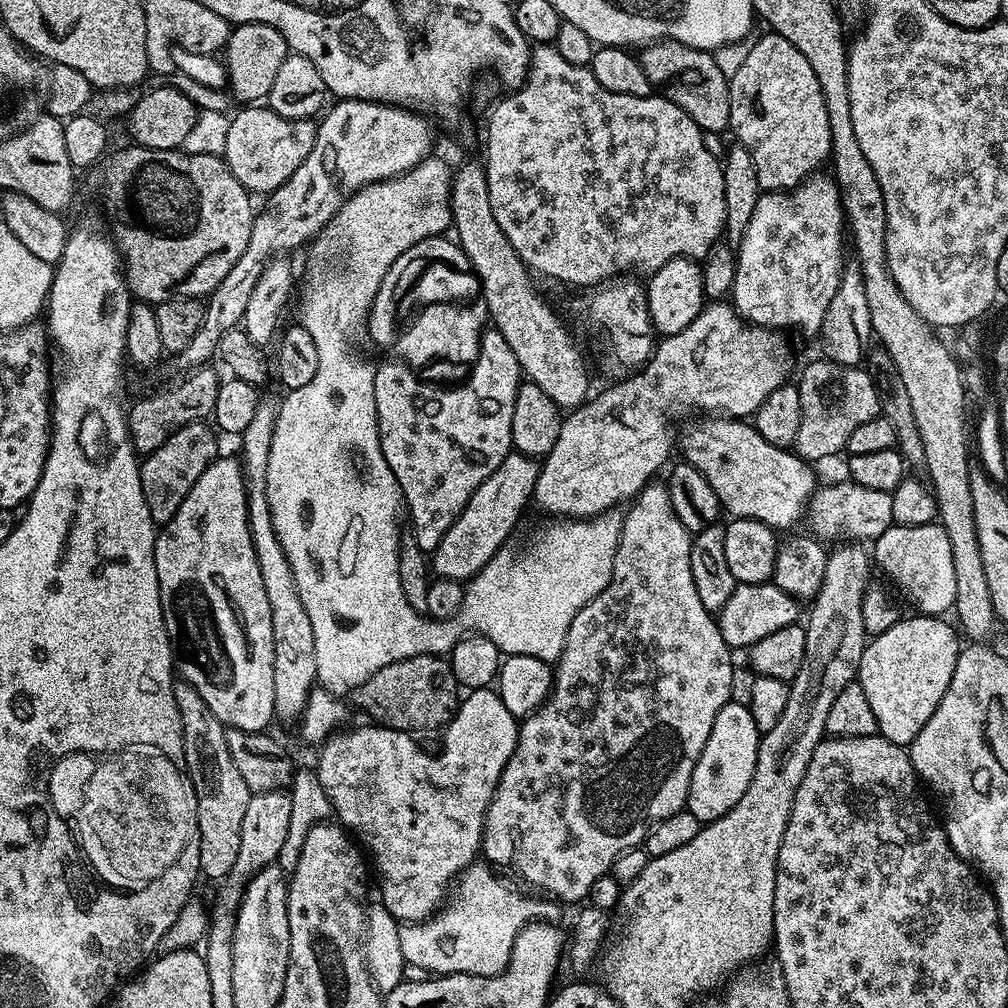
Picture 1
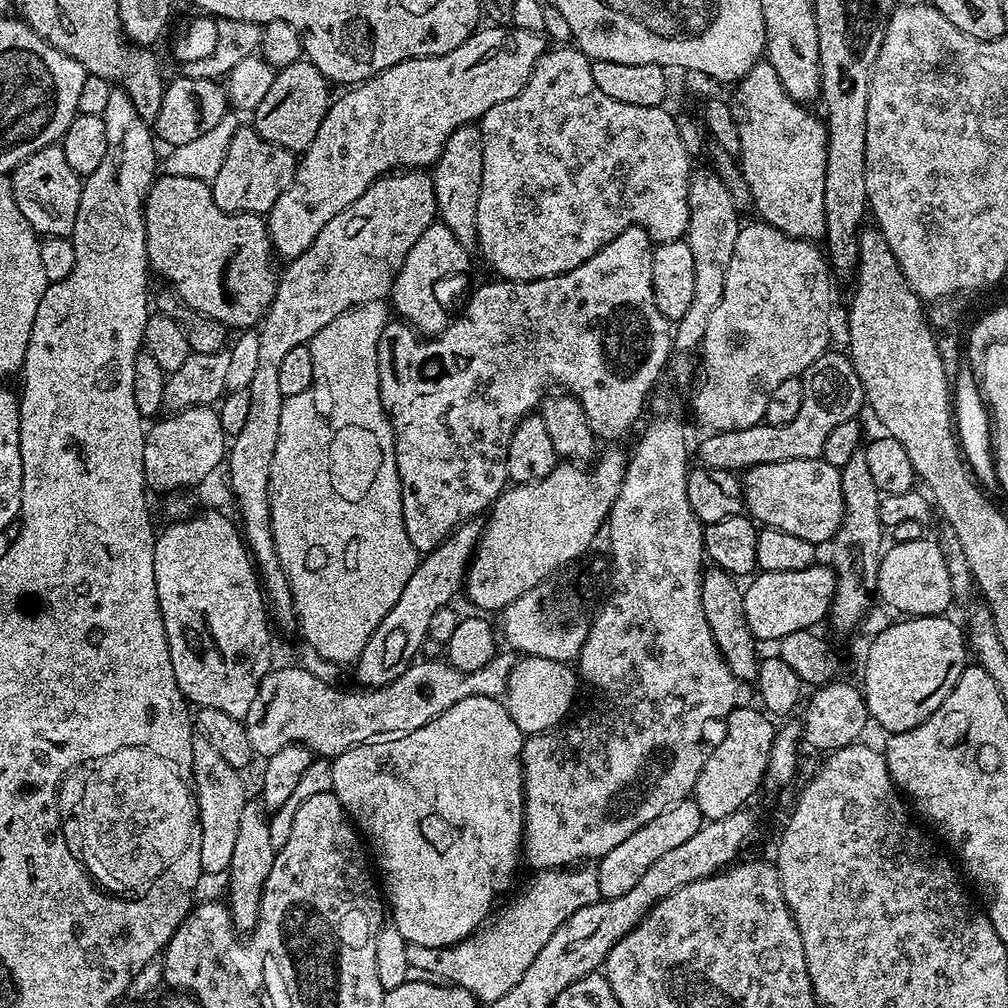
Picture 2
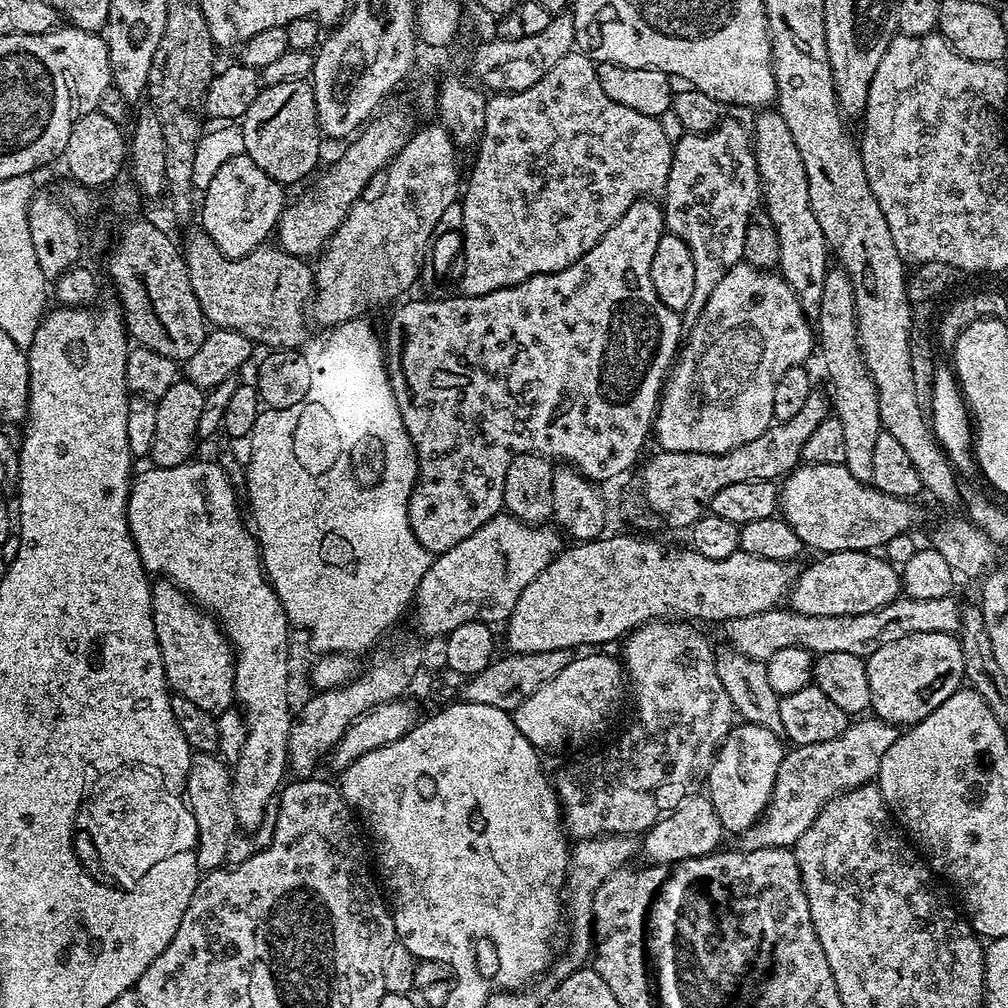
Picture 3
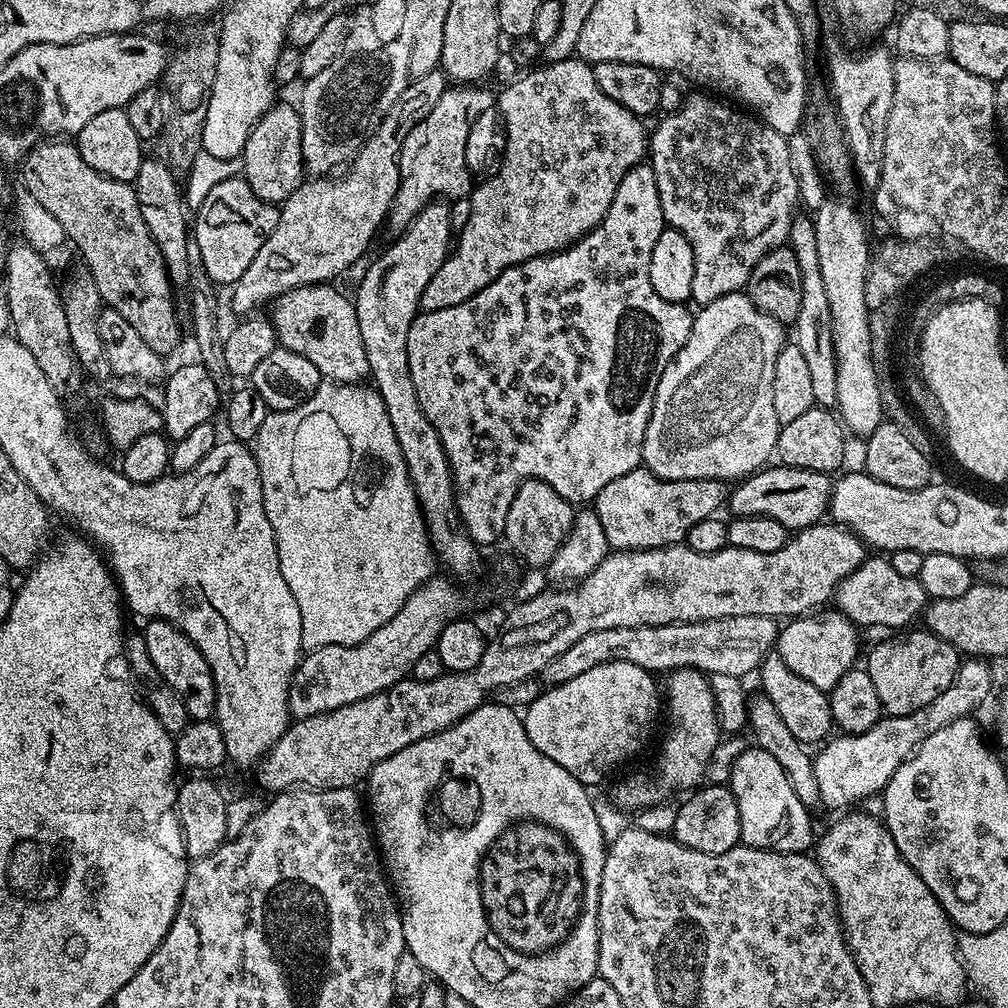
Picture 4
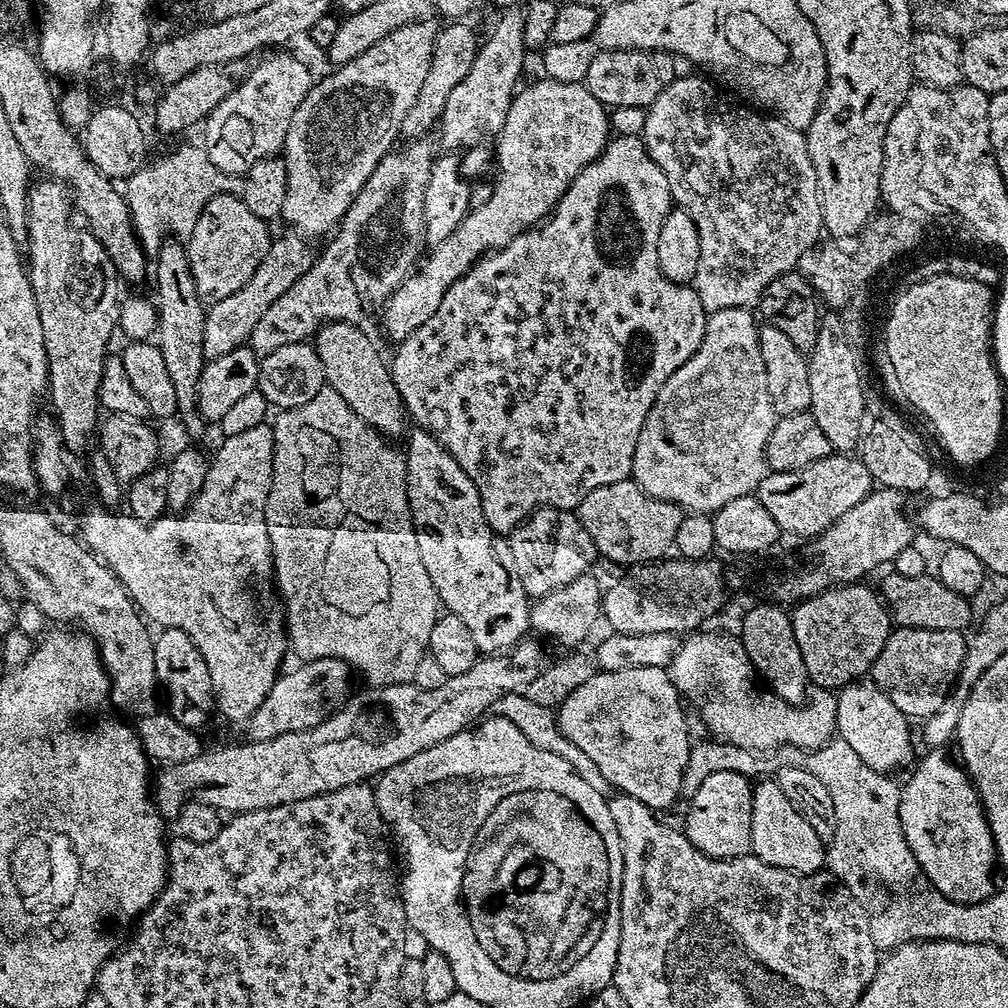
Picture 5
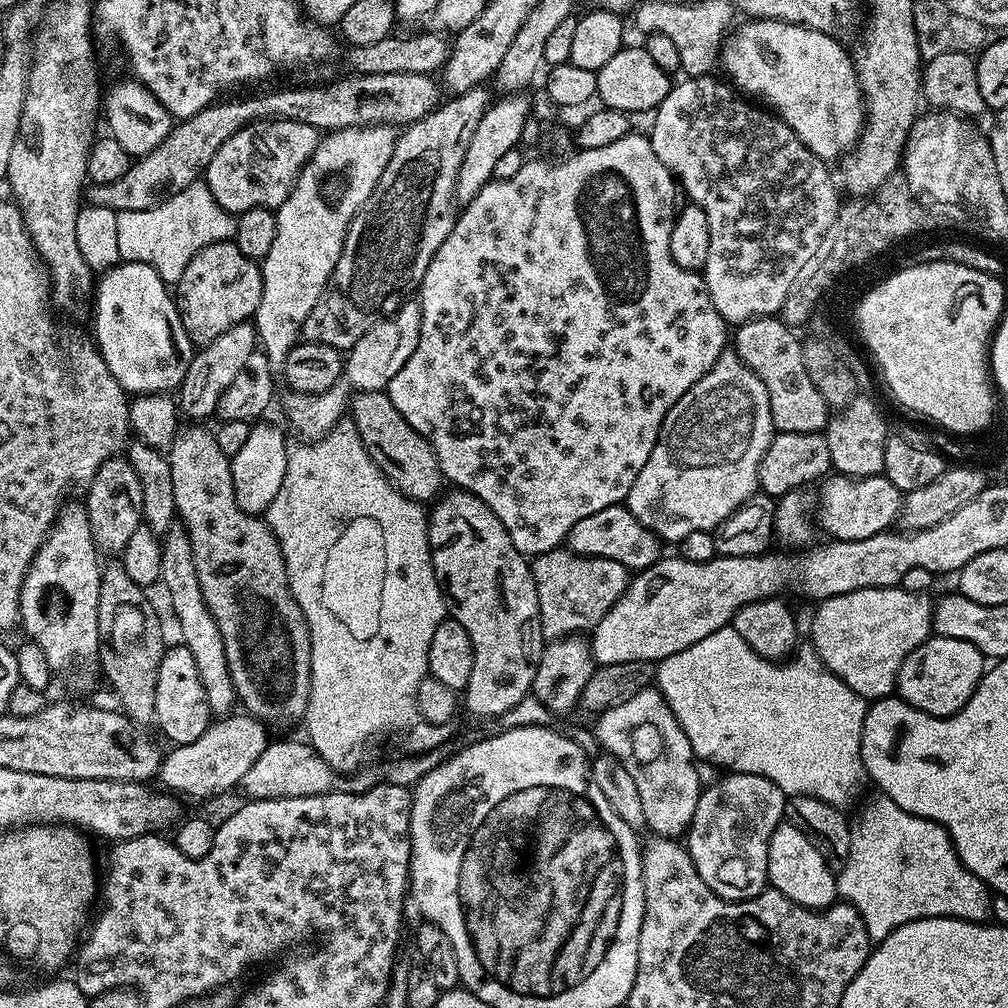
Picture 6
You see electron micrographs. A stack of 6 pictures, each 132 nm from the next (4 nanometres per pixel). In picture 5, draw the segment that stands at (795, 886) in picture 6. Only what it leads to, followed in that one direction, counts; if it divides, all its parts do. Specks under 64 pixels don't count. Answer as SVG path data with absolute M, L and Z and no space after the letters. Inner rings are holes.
M764 778L752 790L752 821L750 822L751 855L770 866L785 868L799 876L821 871L826 864L826 844L814 834L810 822L790 806L790 798L782 794L775 779Z

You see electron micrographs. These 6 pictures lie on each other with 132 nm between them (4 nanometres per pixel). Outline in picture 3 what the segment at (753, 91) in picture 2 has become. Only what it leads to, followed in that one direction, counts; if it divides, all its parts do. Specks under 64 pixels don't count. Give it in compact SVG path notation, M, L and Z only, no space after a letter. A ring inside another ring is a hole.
M764 110L760 114L756 125L751 125L750 128L752 152L756 155L760 175L762 208L770 214L774 230L778 230L778 272L788 283L790 290L794 290L805 316L815 318L822 302L822 286L830 267L830 249L822 234L822 226L818 226L818 218L814 218L814 210L810 210L806 166L802 166L802 154L798 154L790 126L786 126L779 111Z

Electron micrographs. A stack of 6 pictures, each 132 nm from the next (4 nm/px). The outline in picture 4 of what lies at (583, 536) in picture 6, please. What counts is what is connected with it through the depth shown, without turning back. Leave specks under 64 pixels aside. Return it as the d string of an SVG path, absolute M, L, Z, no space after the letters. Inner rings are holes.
M641 466L630 470L630 474L622 474L622 478L614 478L614 482L607 486L602 486L594 501L594 510L598 514L598 522L602 522L602 531L606 534L609 549L637 552L687 541L690 526L702 522L702 518L717 515L721 511L719 508L725 507L729 495L729 489L722 480L663 480L650 469Z

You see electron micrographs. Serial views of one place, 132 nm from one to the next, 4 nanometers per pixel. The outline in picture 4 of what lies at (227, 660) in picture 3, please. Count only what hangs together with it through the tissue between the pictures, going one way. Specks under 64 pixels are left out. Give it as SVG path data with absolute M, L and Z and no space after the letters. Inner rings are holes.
M149 619L145 624L148 625L142 629L142 635L146 642L146 650L150 654L150 662L154 662L158 674L162 674L164 682L176 691L178 698L182 698L192 720L213 719L216 714L214 678L198 646L190 642L190 638L186 638L184 633L170 622Z

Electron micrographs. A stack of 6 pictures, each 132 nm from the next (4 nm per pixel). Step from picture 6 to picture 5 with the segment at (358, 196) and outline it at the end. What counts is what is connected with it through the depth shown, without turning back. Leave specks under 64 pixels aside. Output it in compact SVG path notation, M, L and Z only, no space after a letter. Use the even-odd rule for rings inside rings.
M417 22L402 26L386 38L382 38L382 42L370 46L370 50L366 50L366 54L358 54L358 58L354 58L348 64L339 65L333 71L336 72L333 76L328 76L325 80L317 79L313 83L312 89L306 94L306 98L302 98L302 106L298 106L298 110L294 110L294 118L290 118L290 130L286 130L286 142L282 149L282 159L284 169L286 170L286 202L282 202L279 219L281 221L285 220L292 227L289 229L293 233L305 238L324 235L324 237L327 237L343 220L344 215L348 213L348 208L354 202L354 198L362 190L362 186L366 186L370 174L374 174L378 162L382 162L382 158L393 151L395 144L392 143L395 142L396 136L398 140L398 137L401 135L402 122L406 118L406 114L410 114L410 110L414 106L414 98L418 98L418 90L422 90L422 82L426 78L426 70L430 70L432 47L436 41L437 31L437 25L432 25L432 22Z

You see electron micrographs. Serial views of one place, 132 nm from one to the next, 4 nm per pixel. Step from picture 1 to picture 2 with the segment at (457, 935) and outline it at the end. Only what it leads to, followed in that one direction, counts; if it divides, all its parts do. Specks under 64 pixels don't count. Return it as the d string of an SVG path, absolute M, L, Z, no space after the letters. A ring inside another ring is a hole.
M572 866L537 871L533 875L536 877L520 893L515 893L516 900L510 901L504 912L497 911L491 923L479 934L460 940L449 948L409 944L406 962L410 966L439 973L440 979L449 985L470 990L477 1001L491 1002L502 998L502 994L509 992L526 970L530 970L530 964L538 958L538 950L550 942L550 934L554 934L566 918L602 898L600 876L592 868L595 867Z

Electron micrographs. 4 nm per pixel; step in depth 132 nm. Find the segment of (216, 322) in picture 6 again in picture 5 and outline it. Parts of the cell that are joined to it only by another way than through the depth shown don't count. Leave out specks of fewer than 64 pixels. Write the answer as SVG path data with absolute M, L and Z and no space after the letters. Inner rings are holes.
M236 194L211 196L198 214L191 232L186 236L188 266L196 287L196 295L211 306L230 298L234 290L242 290L250 282L250 274L258 270L266 258L273 237L268 236L269 221L250 214L243 199Z

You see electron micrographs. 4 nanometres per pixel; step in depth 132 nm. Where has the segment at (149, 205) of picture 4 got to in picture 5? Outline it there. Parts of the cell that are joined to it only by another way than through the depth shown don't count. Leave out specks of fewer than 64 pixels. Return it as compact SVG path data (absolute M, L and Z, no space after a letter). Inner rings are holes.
M161 243L155 249L156 256L156 310L155 335L160 336L158 347L166 374L176 396L176 412L184 419L184 424L192 432L200 432L206 427L196 406L196 383L200 381L200 372L204 369L206 357L202 346L204 333L205 307L199 296L188 266L188 254L183 243Z

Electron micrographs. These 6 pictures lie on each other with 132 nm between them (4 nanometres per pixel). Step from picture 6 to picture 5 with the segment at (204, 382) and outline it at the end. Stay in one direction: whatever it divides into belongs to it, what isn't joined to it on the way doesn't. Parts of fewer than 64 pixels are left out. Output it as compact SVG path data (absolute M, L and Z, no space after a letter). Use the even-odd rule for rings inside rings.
M287 234L279 240L273 239L268 247L266 258L250 274L250 282L242 286L242 290L234 290L230 298L222 298L222 302L211 305L204 313L204 333L202 334L202 346L205 357L230 354L235 348L241 347L247 341L248 336L254 330L254 326L262 319L262 314L298 282L306 274L306 270L312 268L314 252L307 248L305 237L299 234Z

